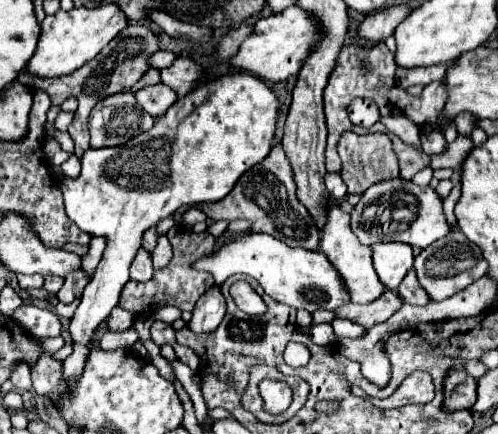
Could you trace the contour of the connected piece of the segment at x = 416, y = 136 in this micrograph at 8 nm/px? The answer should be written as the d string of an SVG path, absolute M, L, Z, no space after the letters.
M388 115L388 117L382 117L382 123L386 125L386 129L388 131L392 131L392 133L396 133L400 139L408 144L414 145L418 151L422 151L422 147L420 144L420 129L416 127L410 119L406 119L406 117L392 117L392 115Z

